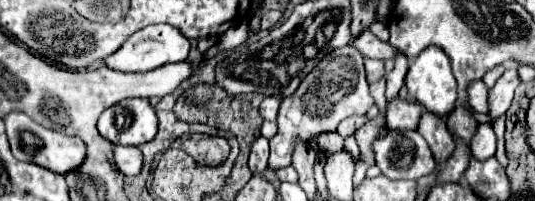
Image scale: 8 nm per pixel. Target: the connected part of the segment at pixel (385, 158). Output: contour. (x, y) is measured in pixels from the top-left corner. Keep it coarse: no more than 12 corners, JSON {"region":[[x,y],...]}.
{"region":[[389,131],[371,147],[389,179],[435,169],[417,131]]}

